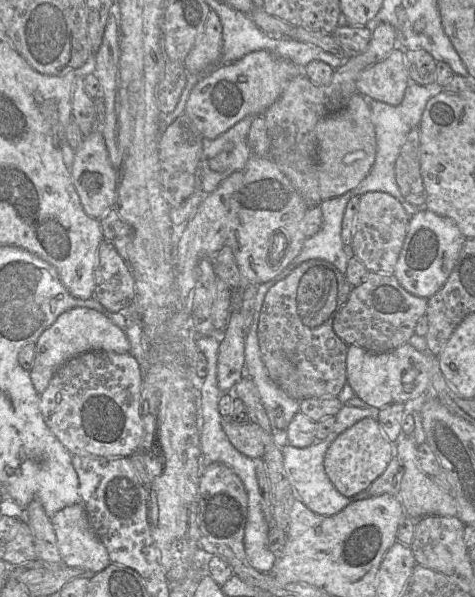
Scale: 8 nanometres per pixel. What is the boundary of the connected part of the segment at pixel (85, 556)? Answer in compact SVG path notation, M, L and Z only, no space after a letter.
M82 503L61 509L51 518L51 523L56 534L61 561L67 567L80 568L96 574L111 564L108 552L94 532Z

